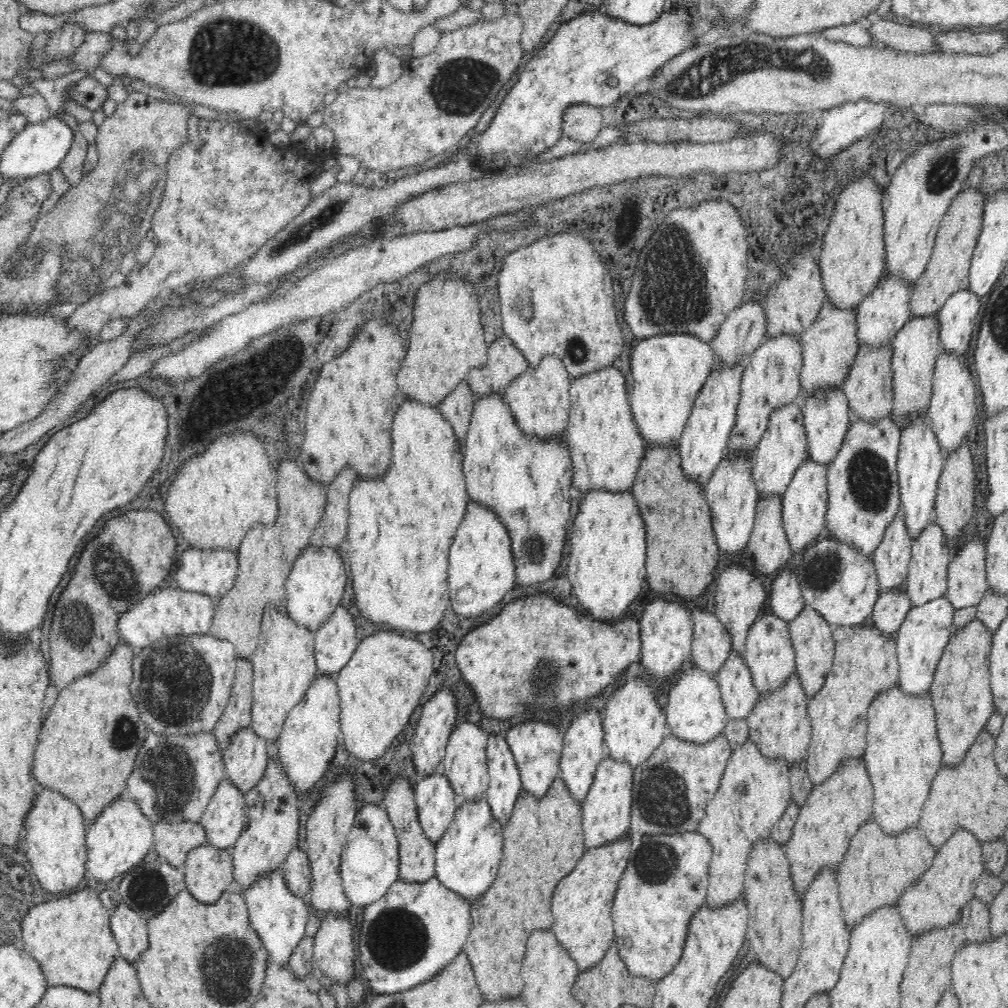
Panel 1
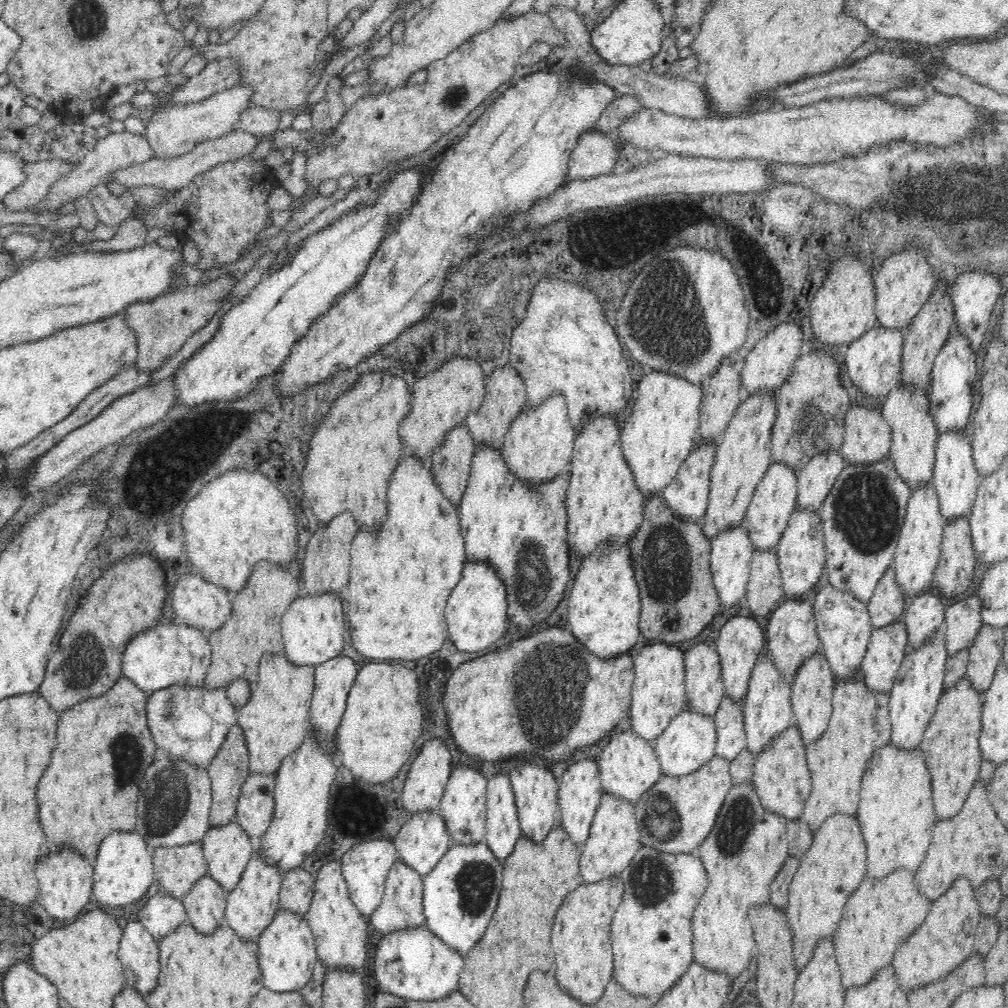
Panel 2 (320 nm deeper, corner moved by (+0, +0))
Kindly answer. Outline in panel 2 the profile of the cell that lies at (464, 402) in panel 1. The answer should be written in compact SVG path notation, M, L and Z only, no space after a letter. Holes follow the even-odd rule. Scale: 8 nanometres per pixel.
M464 424L444 434L444 444L434 450L429 461L442 494L457 507L468 484L475 444Z

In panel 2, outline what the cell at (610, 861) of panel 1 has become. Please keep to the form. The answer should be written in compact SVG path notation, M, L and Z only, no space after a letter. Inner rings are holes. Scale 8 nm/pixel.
M620 875L610 876L608 880L596 882L596 884L582 884L572 894L568 894L568 898L564 900L564 904L560 906L560 910L556 914L554 928L552 928L552 950L554 950L554 958L556 958L556 978L566 994L574 996L576 1000L580 1000L584 1004L596 1004L606 990L606 984L612 978L613 950L612 944L610 944L610 928L616 909L622 902L623 892Z

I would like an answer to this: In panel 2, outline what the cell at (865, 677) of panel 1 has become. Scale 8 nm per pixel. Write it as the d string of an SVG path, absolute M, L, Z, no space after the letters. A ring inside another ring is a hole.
M860 673L854 678L836 682L832 718L828 720L830 726L820 739L805 746L807 766L812 778L812 794L806 800L802 819L812 832L816 832L832 814L856 812L860 780L866 770L866 762L880 746L890 742L888 696L888 693L870 692Z

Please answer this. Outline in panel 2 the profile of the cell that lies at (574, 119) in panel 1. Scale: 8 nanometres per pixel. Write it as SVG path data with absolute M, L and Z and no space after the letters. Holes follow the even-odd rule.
M587 131L580 135L576 146L572 149L567 179L587 180L614 173L618 154L614 136Z

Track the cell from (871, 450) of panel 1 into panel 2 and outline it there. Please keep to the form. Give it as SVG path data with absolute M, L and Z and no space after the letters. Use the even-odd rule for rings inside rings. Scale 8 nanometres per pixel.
M890 456L866 465L849 464L846 466L818 510L824 535L825 580L837 590L851 592L858 600L867 604L880 578L893 564L910 496L911 488L896 472Z

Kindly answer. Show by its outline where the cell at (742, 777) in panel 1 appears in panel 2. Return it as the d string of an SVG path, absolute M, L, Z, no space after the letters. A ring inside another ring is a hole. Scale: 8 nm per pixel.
M752 781L732 784L728 792L712 834L698 848L710 884L693 912L692 952L693 962L736 978L748 968L755 948L748 908L770 902L770 884L789 858L789 846L787 819L764 810Z

